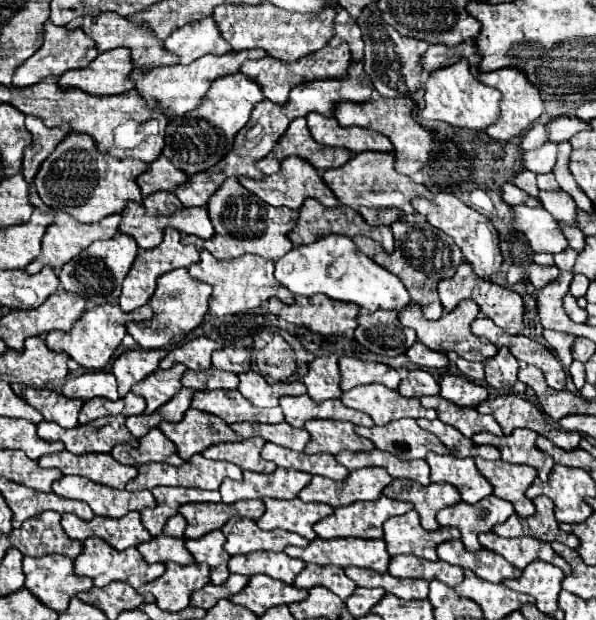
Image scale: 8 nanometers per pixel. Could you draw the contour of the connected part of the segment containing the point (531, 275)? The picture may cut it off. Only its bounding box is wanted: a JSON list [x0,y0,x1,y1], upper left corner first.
[528,263,558,291]

